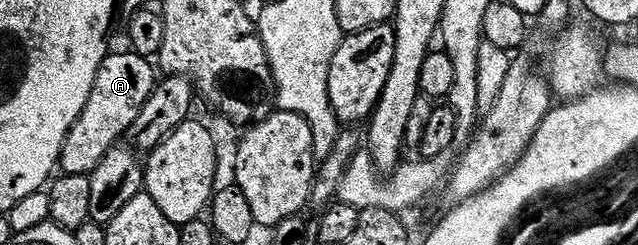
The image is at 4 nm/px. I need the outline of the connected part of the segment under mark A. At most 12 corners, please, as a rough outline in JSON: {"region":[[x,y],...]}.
{"region":[[109,52],[60,150],[92,173],[156,90],[143,52]]}

